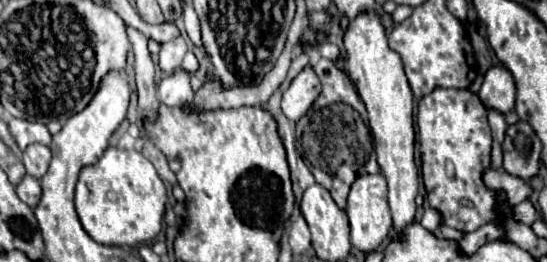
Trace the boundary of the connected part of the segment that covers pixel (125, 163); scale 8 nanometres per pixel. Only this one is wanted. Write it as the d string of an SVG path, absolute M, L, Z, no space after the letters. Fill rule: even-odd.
M110 146L96 164L84 166L78 176L76 212L84 230L90 234L90 238L94 238L100 244L134 246L156 238L156 234L162 230L164 204L166 204L166 190L156 168L148 162L148 158L144 158L136 150L120 150L116 146Z

